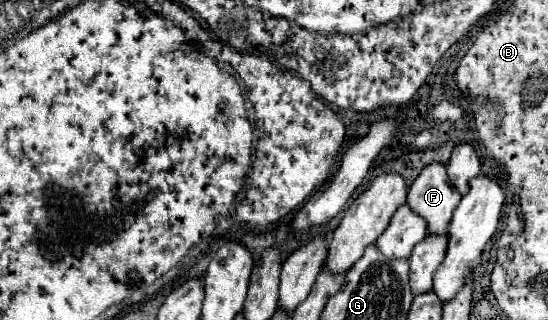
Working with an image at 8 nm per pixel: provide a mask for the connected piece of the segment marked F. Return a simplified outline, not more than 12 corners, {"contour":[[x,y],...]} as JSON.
{"contour":[[446,166],[422,168],[408,190],[408,206],[446,234],[460,192]]}

